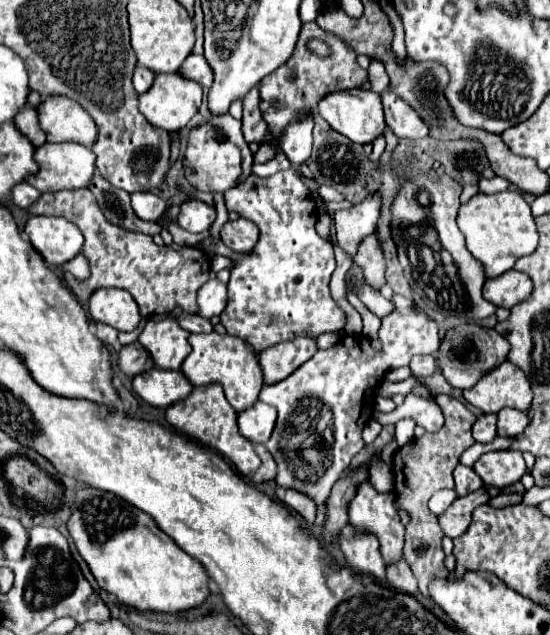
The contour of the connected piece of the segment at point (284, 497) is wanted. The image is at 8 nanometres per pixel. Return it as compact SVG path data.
M276 488L276 496L282 504L296 510L306 520L308 526L312 526L312 522L316 518L316 504L308 496L300 494L296 490L284 490L284 488Z

